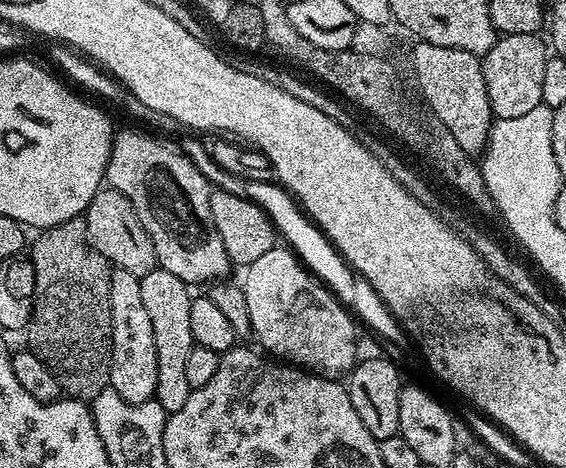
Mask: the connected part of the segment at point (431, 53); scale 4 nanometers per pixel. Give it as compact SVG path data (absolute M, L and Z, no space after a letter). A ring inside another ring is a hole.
M419 41L411 53L411 65L415 68L415 81L424 97L426 108L461 143L461 151L468 155L482 154L491 134L493 114L489 103L489 91L485 91L485 75L482 60L469 51L453 47L437 47L428 41Z

